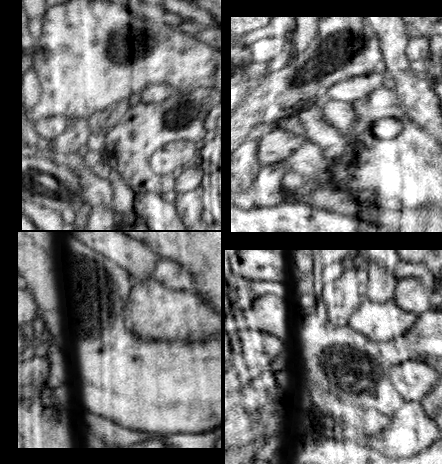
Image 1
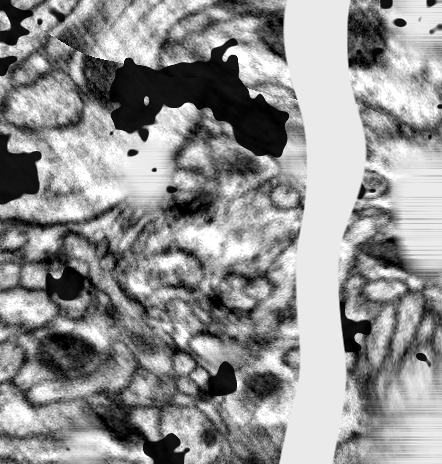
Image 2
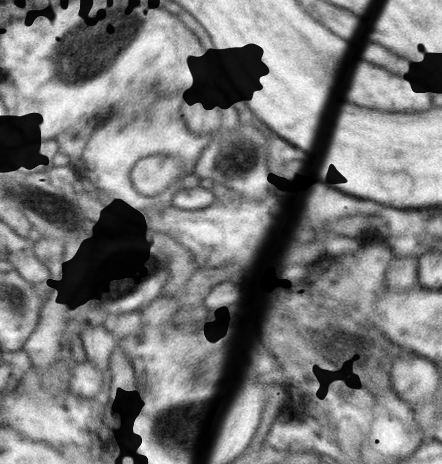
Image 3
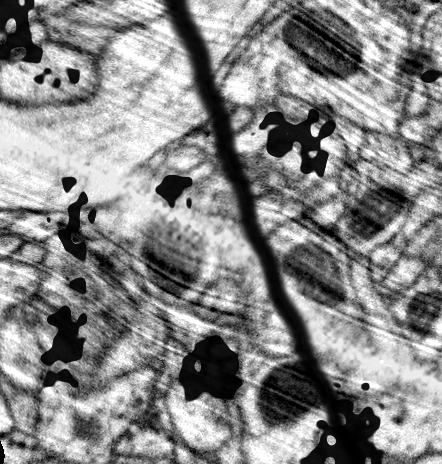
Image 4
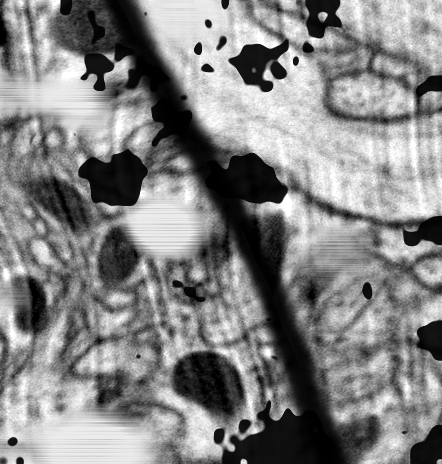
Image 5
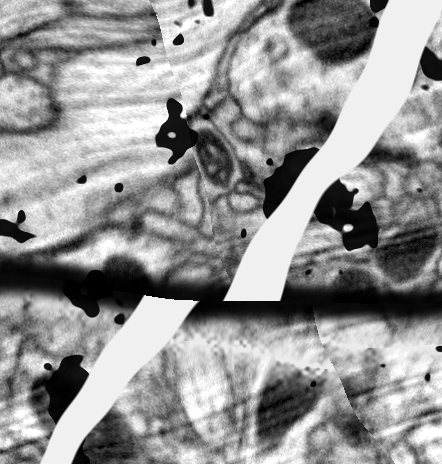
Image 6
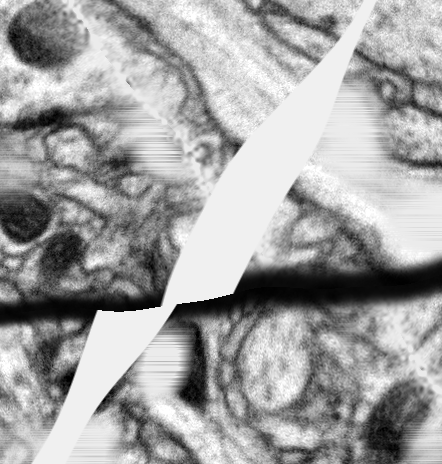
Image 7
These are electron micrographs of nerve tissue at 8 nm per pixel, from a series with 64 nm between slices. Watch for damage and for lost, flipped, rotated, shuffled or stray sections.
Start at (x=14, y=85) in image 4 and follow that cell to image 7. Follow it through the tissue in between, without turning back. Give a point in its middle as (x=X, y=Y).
(x=412, y=133)

